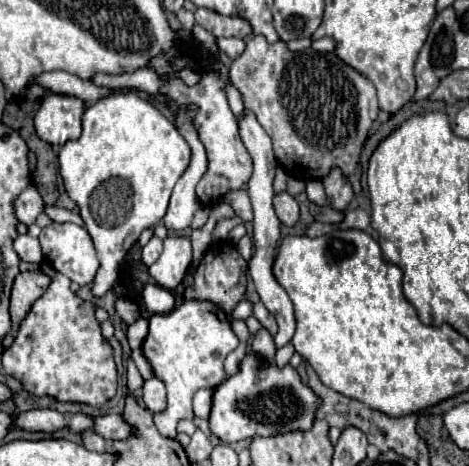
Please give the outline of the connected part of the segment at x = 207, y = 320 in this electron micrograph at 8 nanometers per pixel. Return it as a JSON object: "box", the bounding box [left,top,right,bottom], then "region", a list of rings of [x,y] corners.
{"box":[142,299,238,439],"region":[[[198,299],[182,301],[174,311],[166,313],[166,315],[150,317],[150,329],[142,343],[142,353],[148,359],[148,363],[152,365],[154,377],[158,377],[166,385],[166,391],[168,391],[168,409],[154,415],[158,433],[162,433],[164,437],[176,439],[176,423],[180,419],[194,419],[194,413],[192,413],[194,393],[202,387],[214,387],[224,379],[224,359],[236,347],[238,347],[238,337],[234,335],[226,313],[222,313],[222,309],[218,309],[218,305],[214,305],[212,301],[198,301]]]}

